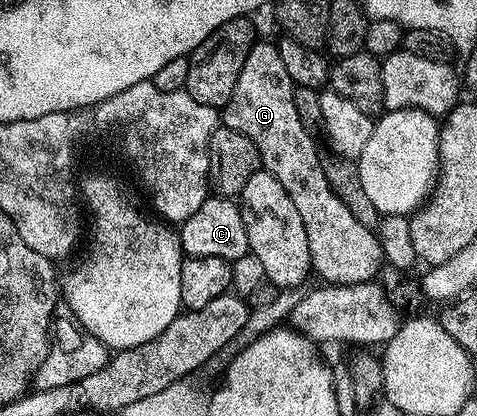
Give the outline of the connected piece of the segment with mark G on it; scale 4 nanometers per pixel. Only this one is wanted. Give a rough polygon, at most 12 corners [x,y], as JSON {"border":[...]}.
{"border":[[259,39],[220,120],[259,148],[327,285],[369,284],[382,244],[324,178],[277,43]]}

